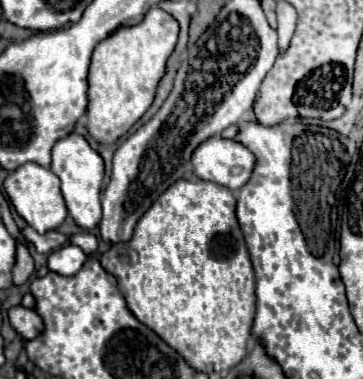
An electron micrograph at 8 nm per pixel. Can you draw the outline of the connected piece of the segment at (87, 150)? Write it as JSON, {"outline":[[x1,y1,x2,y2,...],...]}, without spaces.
{"outline":[[72,132,70,136,58,140,52,148,52,172,62,182,62,196,66,200,66,208,74,222,80,228,94,230,100,224,102,208,100,208,100,190,102,190,102,178,104,178,104,160,102,156,90,148,84,136]]}

